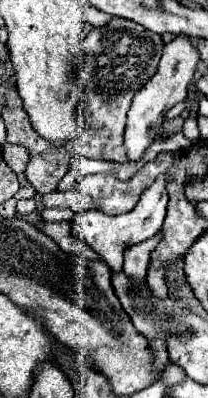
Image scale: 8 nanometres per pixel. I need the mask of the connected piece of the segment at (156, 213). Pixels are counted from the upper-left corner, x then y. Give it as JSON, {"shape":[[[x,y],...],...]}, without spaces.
{"shape":[[[168,173],[158,175],[158,179],[140,195],[140,201],[136,203],[136,207],[130,213],[106,215],[102,211],[84,211],[84,213],[76,215],[72,219],[72,233],[76,237],[80,237],[84,245],[98,251],[114,273],[120,273],[122,261],[124,261],[124,257],[122,257],[124,249],[142,243],[144,239],[152,237],[162,227],[164,217],[166,217],[166,205],[168,205],[166,183],[168,183]]]}

